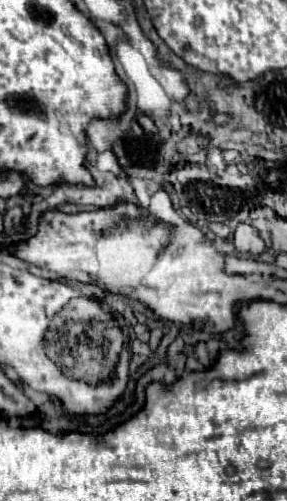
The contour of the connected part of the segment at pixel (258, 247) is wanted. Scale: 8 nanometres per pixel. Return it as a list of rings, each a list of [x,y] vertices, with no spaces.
[[[241,222],[235,228],[235,250],[241,254],[261,254],[267,250],[267,246],[261,234],[253,230],[253,226]]]

